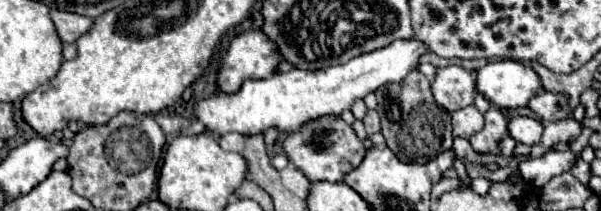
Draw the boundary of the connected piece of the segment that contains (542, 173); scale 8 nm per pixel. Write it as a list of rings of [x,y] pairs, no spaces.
[[[548,151],[540,159],[524,161],[520,165],[524,181],[528,181],[534,187],[546,185],[554,175],[560,175],[568,169],[572,169],[574,155],[572,151]]]

